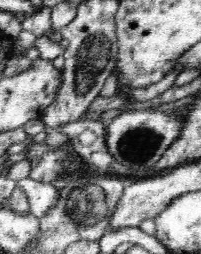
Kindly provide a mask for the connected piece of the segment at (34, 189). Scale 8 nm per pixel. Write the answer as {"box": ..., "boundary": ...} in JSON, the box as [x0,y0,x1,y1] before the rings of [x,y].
{"box":[16,176,59,219],"boundary":[[[29,176],[16,182],[16,186],[26,193],[30,204],[29,210],[39,219],[58,202],[59,190],[50,183],[46,184]]]}

